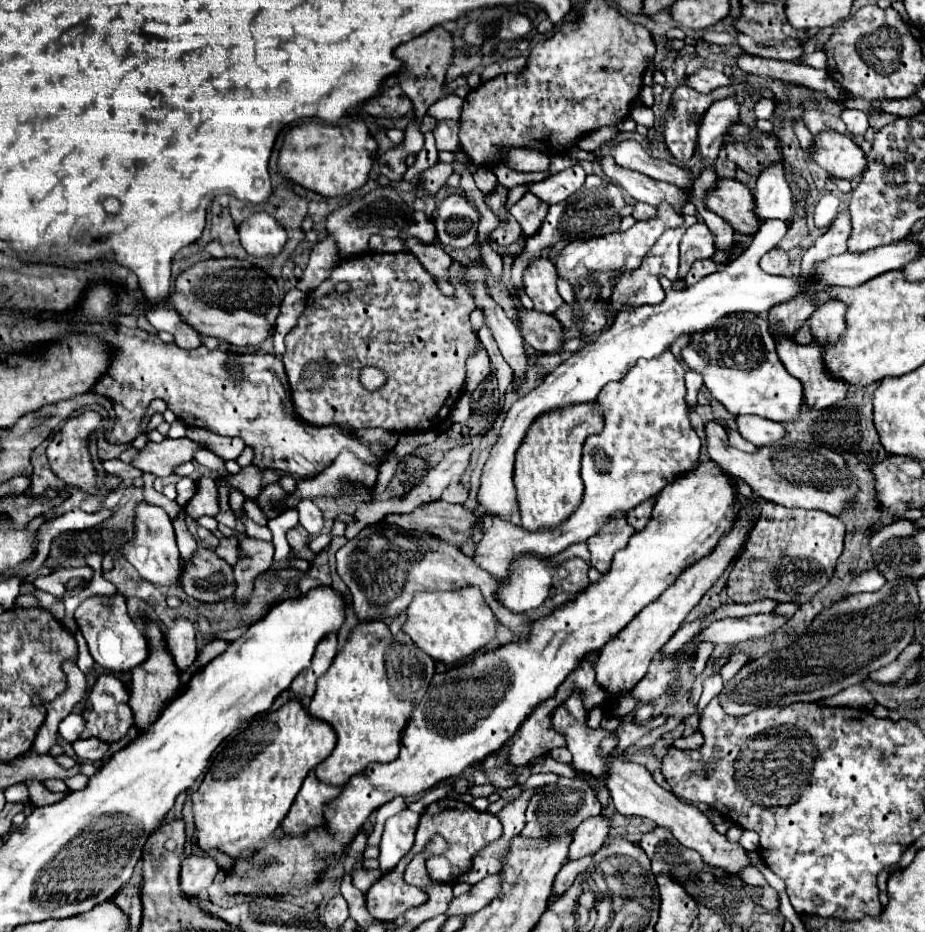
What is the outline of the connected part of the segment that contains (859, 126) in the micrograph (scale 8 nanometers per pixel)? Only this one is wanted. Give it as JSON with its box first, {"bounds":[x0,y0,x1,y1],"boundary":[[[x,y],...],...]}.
{"bounds":[841,110,869,134],"boundary":[[[843,110],[841,112],[841,120],[845,122],[847,130],[853,132],[853,134],[863,134],[867,128],[869,128],[869,122],[867,122],[867,114],[861,112],[861,110]]]}

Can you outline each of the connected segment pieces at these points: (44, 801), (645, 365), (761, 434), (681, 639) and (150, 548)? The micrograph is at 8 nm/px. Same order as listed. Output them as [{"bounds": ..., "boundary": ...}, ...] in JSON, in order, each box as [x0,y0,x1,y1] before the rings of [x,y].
[{"bounds":[29,782,67,806],"boundary":[[[29,782],[29,798],[33,802],[33,806],[47,806],[53,802],[59,802],[61,798],[65,798],[67,794],[59,794],[59,792],[49,792],[41,782]]]},{"bounds":[475,350,701,580],"boundary":[[[667,350],[651,360],[641,358],[621,382],[607,384],[597,396],[597,404],[605,414],[605,428],[589,436],[583,446],[581,480],[585,490],[579,508],[559,526],[535,532],[503,516],[487,514],[475,564],[501,580],[509,574],[509,564],[521,552],[551,558],[571,544],[585,542],[611,514],[633,510],[647,498],[655,498],[677,476],[689,472],[699,460],[701,440],[689,424],[683,376],[683,364]]]},{"bounds":[737,416,785,448],"boundary":[[[737,416],[737,430],[757,448],[771,446],[785,436],[785,428],[779,422],[771,422],[759,416]]]},{"bounds":[659,616,707,658],"boundary":[[[701,616],[697,622],[693,622],[693,624],[689,624],[687,628],[679,628],[677,632],[675,632],[675,636],[663,646],[663,650],[659,652],[659,656],[663,658],[663,656],[671,656],[671,654],[675,654],[677,650],[681,650],[681,646],[685,644],[685,642],[689,642],[691,638],[693,638],[693,634],[699,630],[699,624],[705,620],[707,616]]]},{"bounds":[102,504,181,586],"boundary":[[[137,504],[135,506],[135,522],[133,522],[133,538],[125,542],[121,548],[114,549],[106,553],[102,561],[103,572],[108,572],[113,567],[115,555],[127,558],[135,570],[149,582],[157,586],[169,586],[169,584],[179,584],[179,574],[181,574],[181,556],[175,544],[175,532],[173,524],[167,516],[167,512],[159,506],[151,504]]]}]

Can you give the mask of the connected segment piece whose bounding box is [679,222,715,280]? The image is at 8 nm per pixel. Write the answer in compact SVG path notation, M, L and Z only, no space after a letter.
M697 222L691 226L683 240L681 240L681 266L679 266L679 280L683 280L695 260L711 256L711 250L715 250L711 230L705 222Z

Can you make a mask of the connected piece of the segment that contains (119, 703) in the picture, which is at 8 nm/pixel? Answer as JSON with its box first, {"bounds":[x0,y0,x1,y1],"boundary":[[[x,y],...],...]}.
{"bounds":[81,674,135,742],"boundary":[[[113,674],[99,676],[87,694],[85,700],[87,710],[81,712],[81,716],[85,718],[85,730],[81,738],[99,738],[101,742],[117,742],[119,738],[123,738],[135,722],[133,710],[129,708],[127,702],[129,702],[129,692],[119,678],[115,678]]]}

